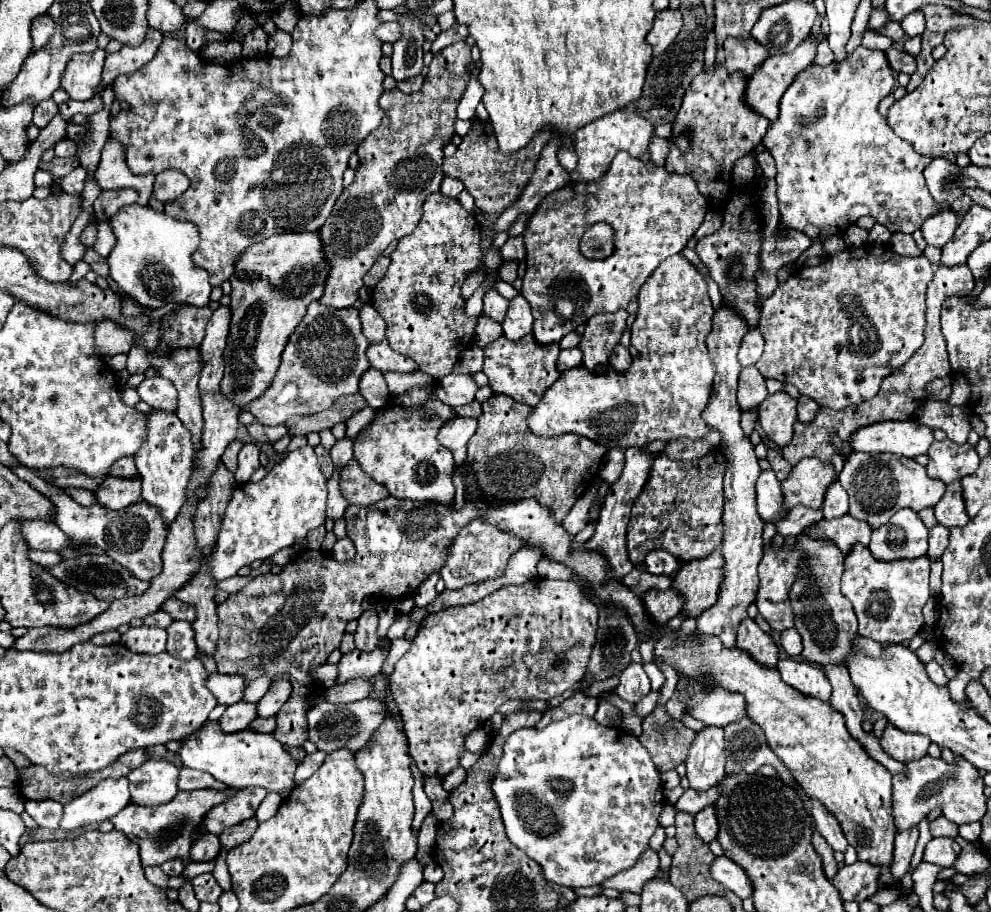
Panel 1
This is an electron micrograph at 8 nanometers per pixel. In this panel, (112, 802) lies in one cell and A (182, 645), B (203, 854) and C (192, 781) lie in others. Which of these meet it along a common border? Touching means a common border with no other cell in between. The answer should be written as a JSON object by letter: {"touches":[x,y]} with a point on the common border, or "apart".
{"A":"apart","B":"apart","C":"apart"}

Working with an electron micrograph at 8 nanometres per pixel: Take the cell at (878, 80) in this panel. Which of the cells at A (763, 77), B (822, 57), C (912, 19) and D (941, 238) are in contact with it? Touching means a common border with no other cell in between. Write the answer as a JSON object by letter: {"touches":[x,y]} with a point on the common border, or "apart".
{"A":{"touches":[786,89]},"B":{"touches":[823,65]},"C":"apart","D":{"touches":[929,217]}}

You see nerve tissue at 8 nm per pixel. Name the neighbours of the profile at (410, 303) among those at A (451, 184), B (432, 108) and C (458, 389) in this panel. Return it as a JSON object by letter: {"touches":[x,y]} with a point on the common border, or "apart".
{"A":{"touches":[447,195]},"B":{"touches":[421,215]},"C":{"touches":[444,377]}}

